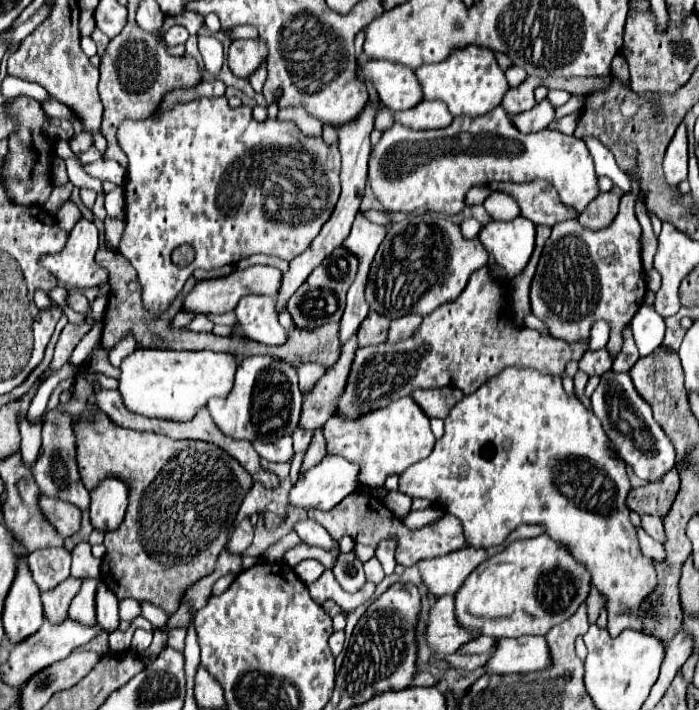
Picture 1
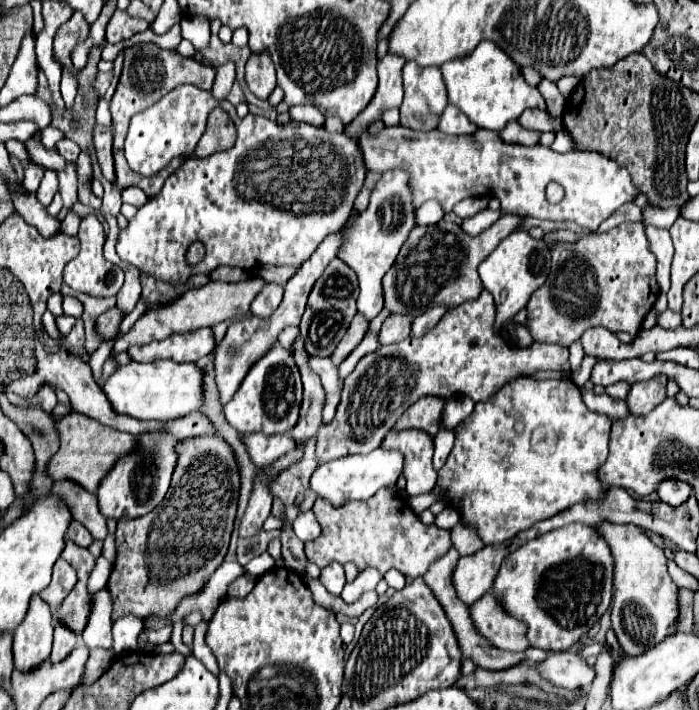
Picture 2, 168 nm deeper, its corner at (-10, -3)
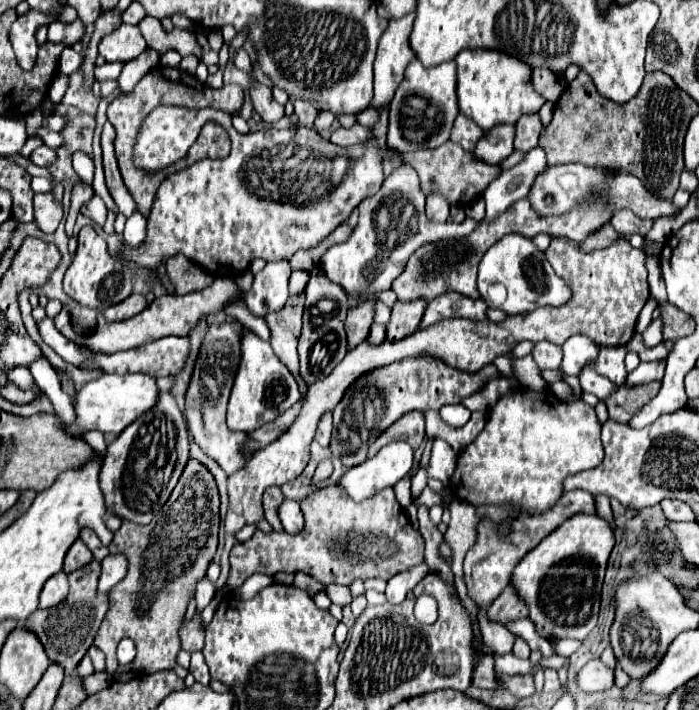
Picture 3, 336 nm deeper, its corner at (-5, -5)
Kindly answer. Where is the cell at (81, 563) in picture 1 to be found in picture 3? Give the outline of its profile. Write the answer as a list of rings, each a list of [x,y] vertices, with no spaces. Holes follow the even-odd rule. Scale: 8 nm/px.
[[[108,555],[102,559],[102,573],[98,579],[98,593],[110,591],[124,575],[126,575],[128,561],[124,555]]]

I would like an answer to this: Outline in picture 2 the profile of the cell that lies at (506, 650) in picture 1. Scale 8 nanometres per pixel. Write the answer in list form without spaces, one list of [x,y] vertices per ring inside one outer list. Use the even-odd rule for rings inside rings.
[[[547,651],[547,661],[539,663],[537,671],[563,689],[585,689],[595,679],[595,669],[589,667],[579,655],[567,651]]]

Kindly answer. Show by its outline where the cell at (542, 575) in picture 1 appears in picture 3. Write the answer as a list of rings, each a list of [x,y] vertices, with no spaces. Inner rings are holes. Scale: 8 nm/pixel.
[[[580,513],[564,521],[522,557],[522,563],[516,565],[510,577],[510,587],[530,607],[530,621],[542,637],[582,641],[596,627],[600,591],[612,547],[614,533],[610,525],[598,515]]]

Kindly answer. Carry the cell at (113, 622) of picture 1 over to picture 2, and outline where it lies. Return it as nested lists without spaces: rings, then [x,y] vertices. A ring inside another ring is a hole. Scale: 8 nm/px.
[[[127,615],[123,619],[117,619],[113,623],[113,651],[117,655],[125,655],[127,651],[137,651],[139,633],[143,631],[143,623],[135,619],[133,615]]]

